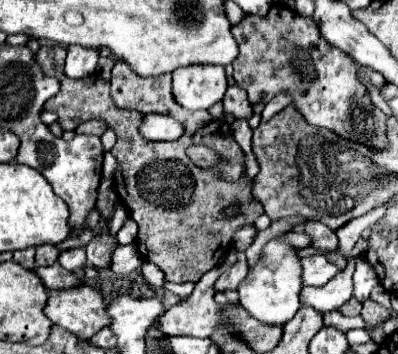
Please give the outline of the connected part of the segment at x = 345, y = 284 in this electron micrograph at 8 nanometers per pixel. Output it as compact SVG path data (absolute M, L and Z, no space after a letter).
M350 264L340 276L332 278L322 288L304 286L300 292L300 302L310 304L322 314L338 310L342 304L346 304L352 298L352 272L354 272L354 264Z

